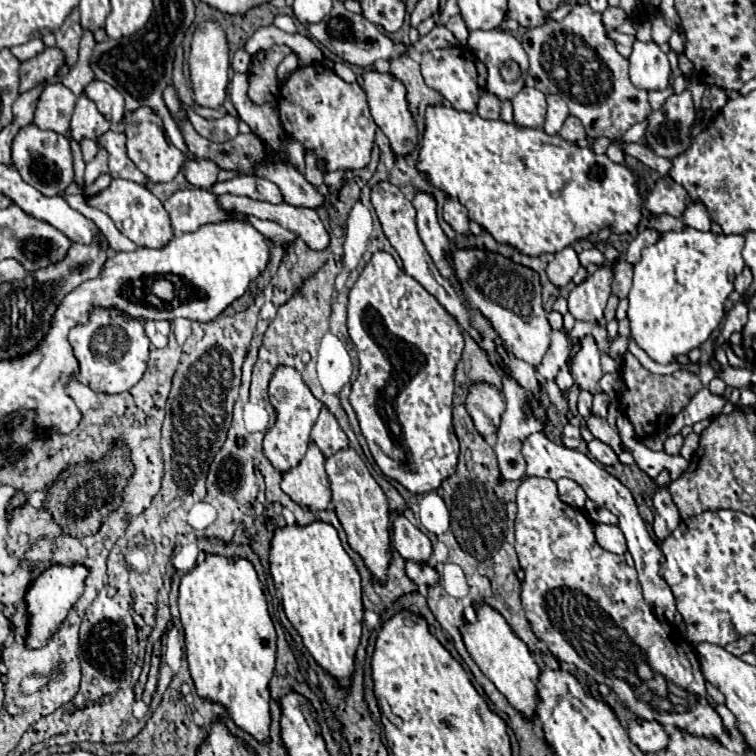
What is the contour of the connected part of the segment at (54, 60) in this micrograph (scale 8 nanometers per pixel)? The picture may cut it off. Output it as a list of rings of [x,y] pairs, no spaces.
[[[46,48],[42,54],[34,56],[32,60],[22,62],[22,66],[20,66],[20,92],[26,92],[30,88],[50,82],[56,76],[62,62],[64,62],[64,56],[60,56],[58,48]]]

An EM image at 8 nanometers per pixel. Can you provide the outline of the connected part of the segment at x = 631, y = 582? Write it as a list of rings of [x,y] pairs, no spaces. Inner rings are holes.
[[[524,478],[516,502],[516,552],[526,574],[522,582],[522,606],[536,638],[544,640],[558,660],[574,664],[598,684],[610,686],[632,714],[644,720],[660,720],[664,726],[678,726],[696,736],[720,738],[726,728],[706,696],[702,696],[704,676],[694,646],[674,626],[654,616],[642,596],[636,568],[628,566],[624,556],[612,554],[596,542],[594,524],[588,522],[584,512],[558,498],[554,480]]]

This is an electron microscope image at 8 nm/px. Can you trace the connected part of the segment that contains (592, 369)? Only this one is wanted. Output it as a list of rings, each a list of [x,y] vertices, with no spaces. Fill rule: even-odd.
[[[586,334],[584,338],[580,338],[580,350],[572,364],[572,376],[582,390],[590,390],[592,394],[600,390],[598,386],[598,380],[602,378],[600,352],[592,334]]]

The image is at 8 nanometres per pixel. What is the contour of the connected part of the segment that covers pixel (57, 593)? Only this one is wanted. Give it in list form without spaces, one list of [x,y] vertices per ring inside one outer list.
[[[54,564],[50,568],[46,568],[26,590],[24,594],[24,602],[26,602],[26,610],[28,610],[28,636],[26,636],[26,648],[42,648],[52,634],[60,628],[60,624],[64,622],[66,614],[70,612],[70,608],[74,608],[74,604],[78,602],[78,598],[84,592],[84,580],[90,574],[90,570],[82,564],[72,564],[72,566],[64,566],[64,564]]]

